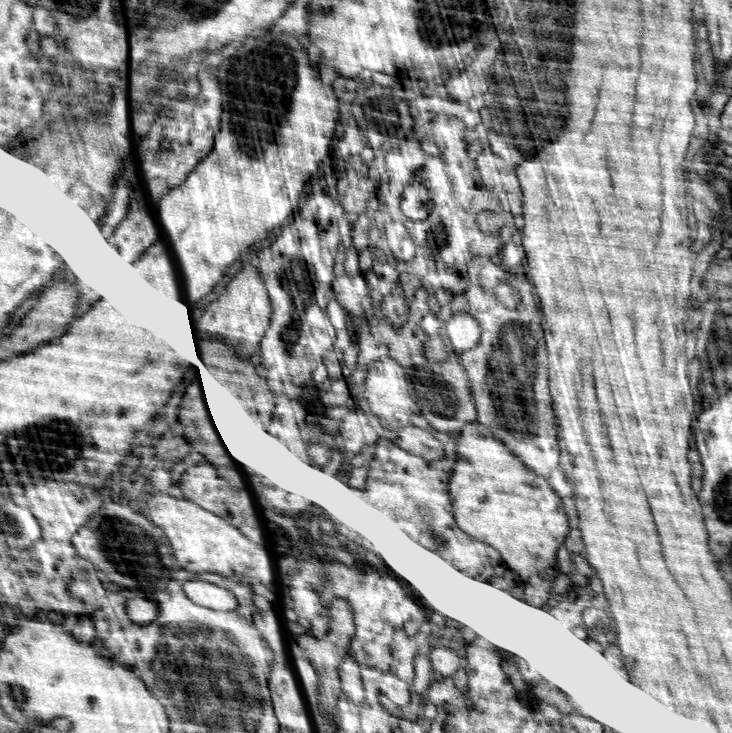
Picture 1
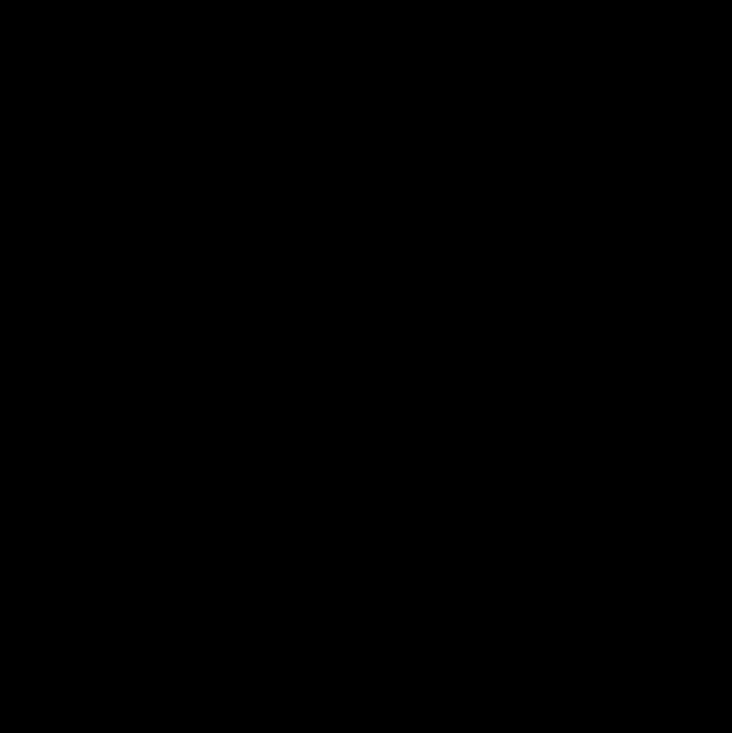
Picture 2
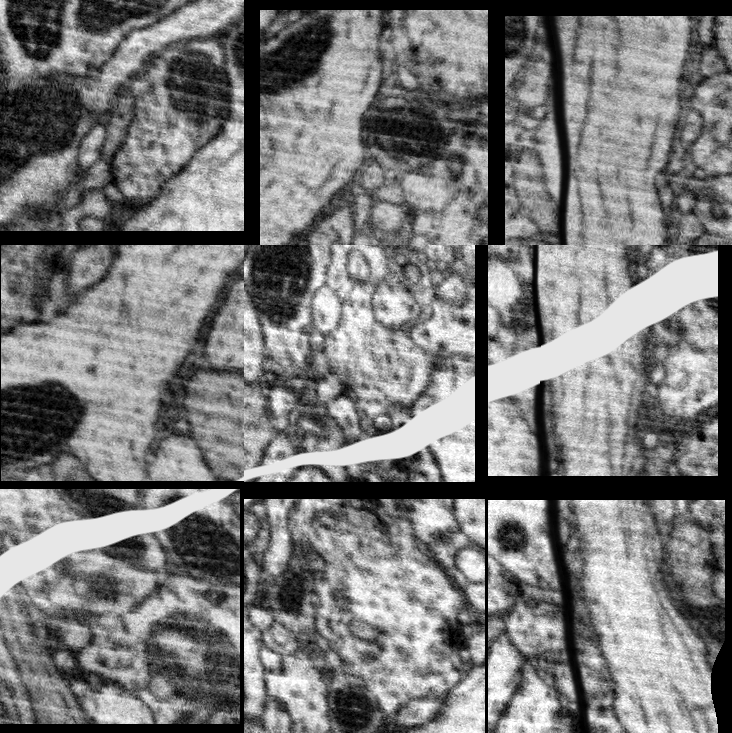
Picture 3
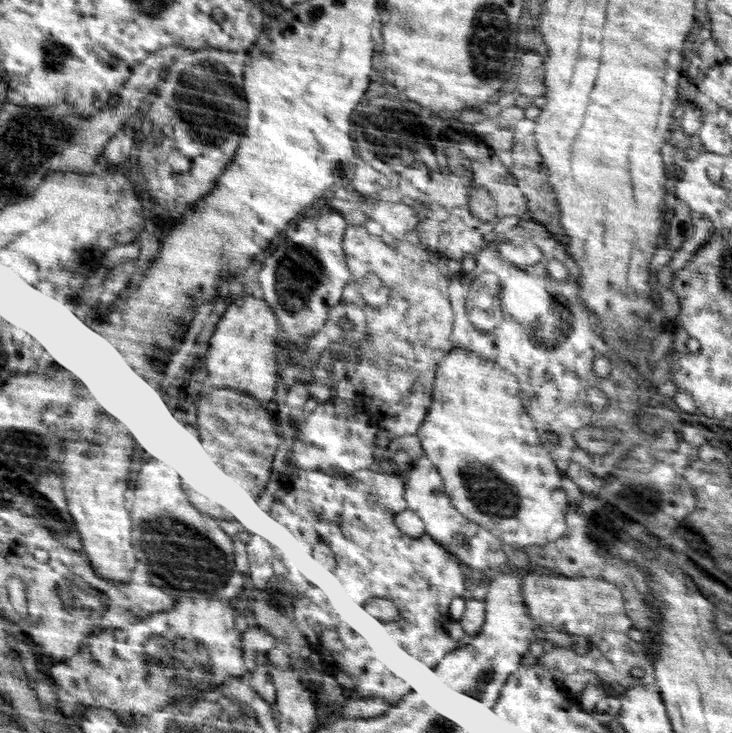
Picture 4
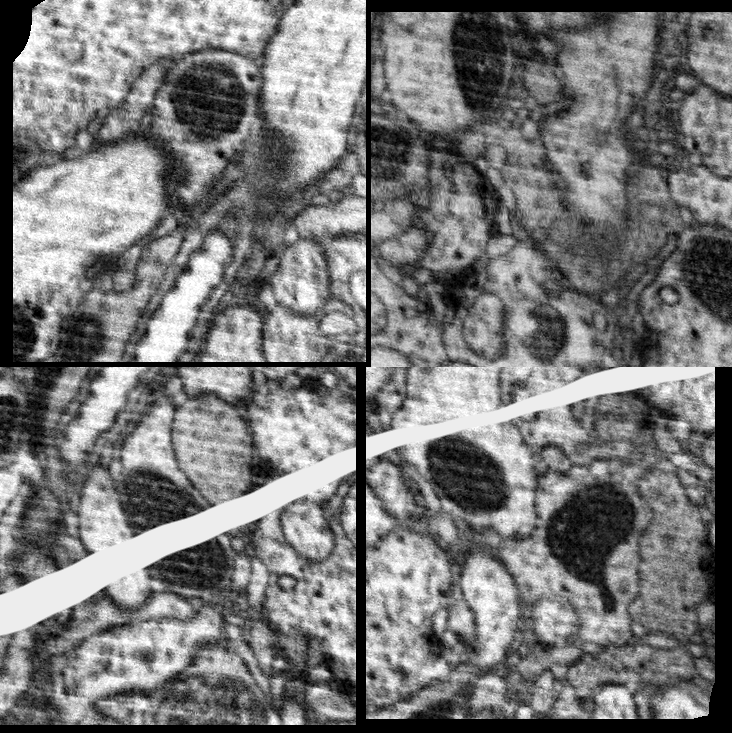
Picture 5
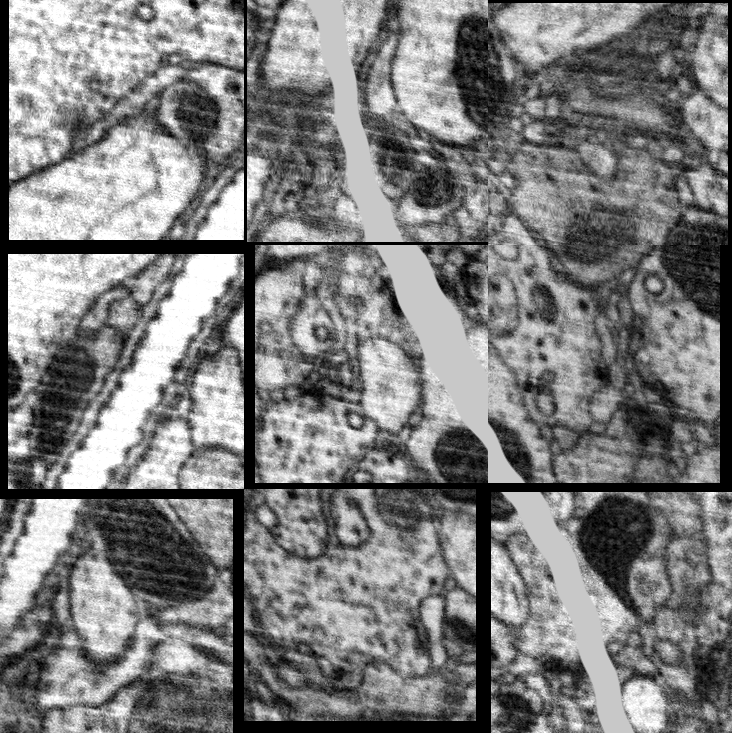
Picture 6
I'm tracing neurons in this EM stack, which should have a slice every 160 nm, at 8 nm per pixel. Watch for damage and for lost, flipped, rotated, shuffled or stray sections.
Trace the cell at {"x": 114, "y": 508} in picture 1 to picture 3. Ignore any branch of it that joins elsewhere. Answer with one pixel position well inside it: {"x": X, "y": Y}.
{"x": 101, "y": 510}

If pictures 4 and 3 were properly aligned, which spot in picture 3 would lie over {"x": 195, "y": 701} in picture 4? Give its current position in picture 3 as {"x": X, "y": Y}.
{"x": 208, "y": 692}

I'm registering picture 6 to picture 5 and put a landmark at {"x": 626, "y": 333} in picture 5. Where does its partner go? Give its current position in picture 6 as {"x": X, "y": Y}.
{"x": 625, "y": 322}

